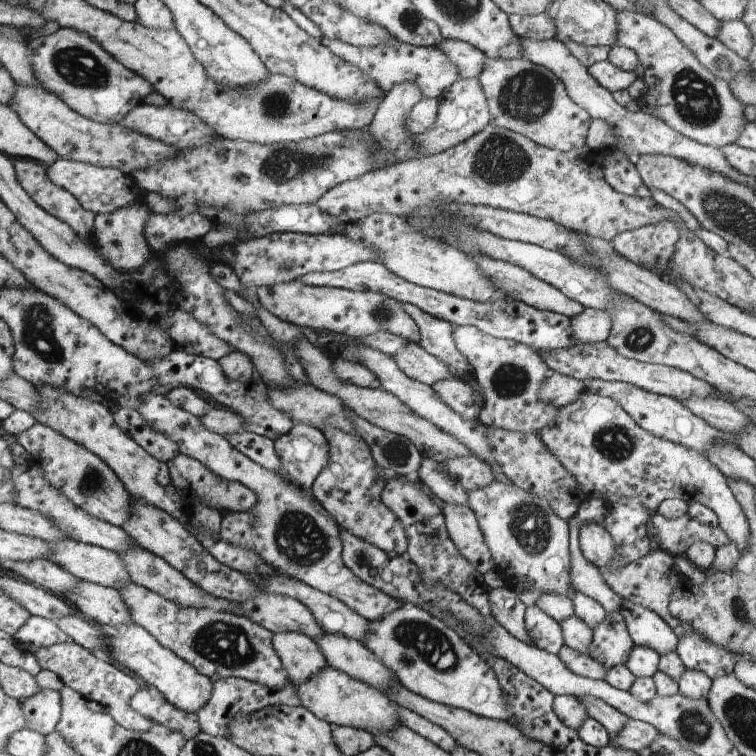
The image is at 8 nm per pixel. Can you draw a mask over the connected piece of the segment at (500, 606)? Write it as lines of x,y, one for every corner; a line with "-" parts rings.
507,586
490,590
490,612
494,619
519,640
532,642
526,629
526,604

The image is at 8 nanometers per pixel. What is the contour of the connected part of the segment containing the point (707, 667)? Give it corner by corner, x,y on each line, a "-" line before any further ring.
693,630
680,637
677,651
687,670
702,672
711,680
729,675
734,666
731,652
727,648
709,642

